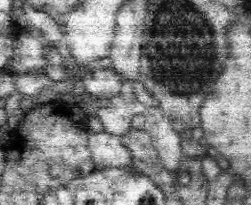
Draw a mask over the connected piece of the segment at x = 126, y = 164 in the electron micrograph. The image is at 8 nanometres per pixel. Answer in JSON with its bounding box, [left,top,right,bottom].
[87,133,133,169]

